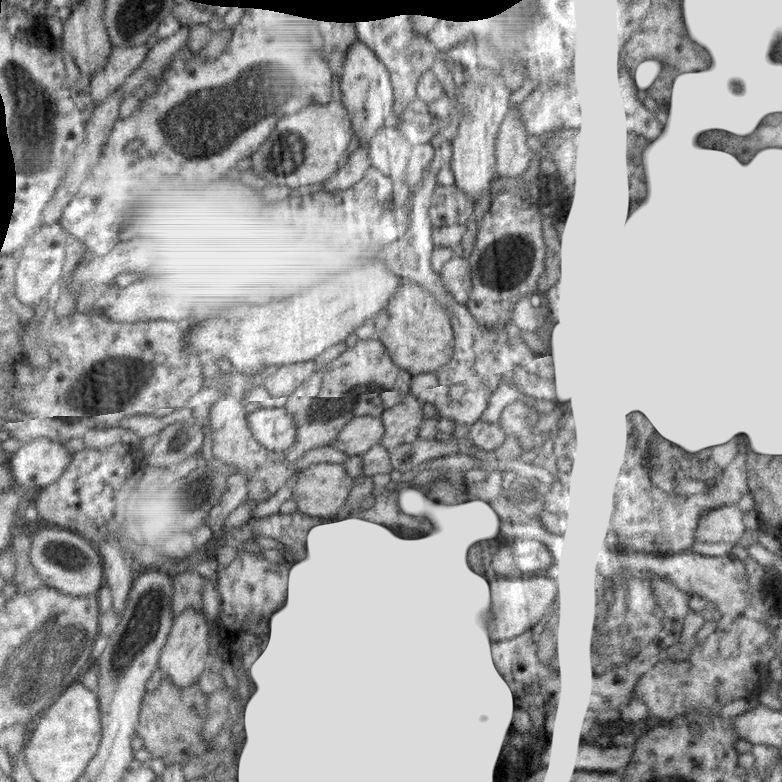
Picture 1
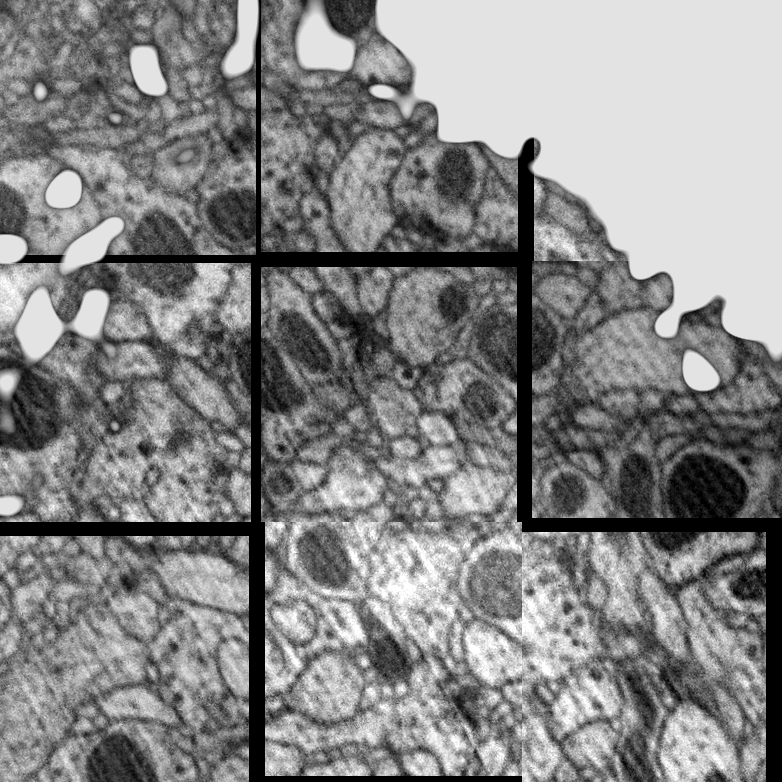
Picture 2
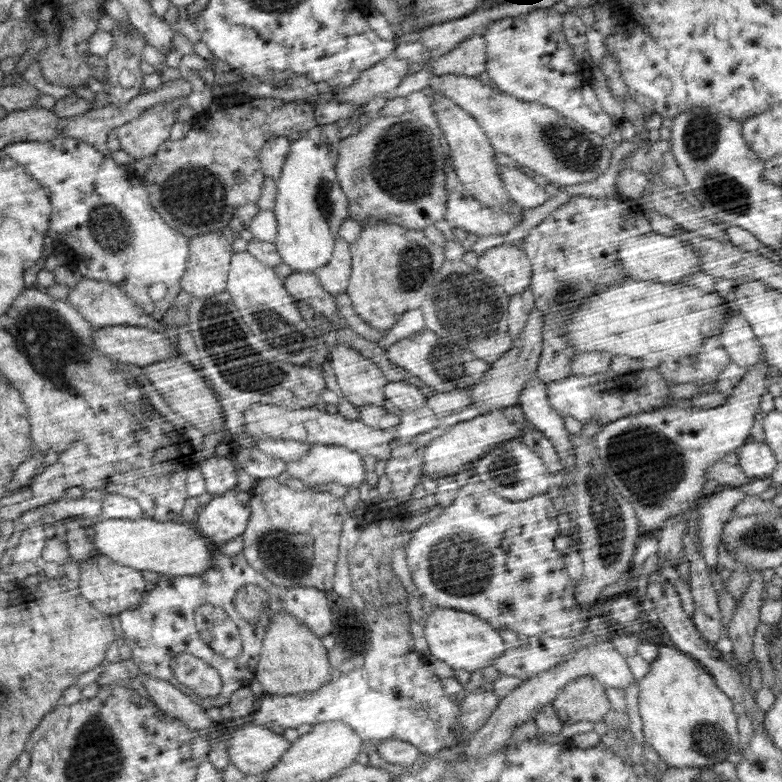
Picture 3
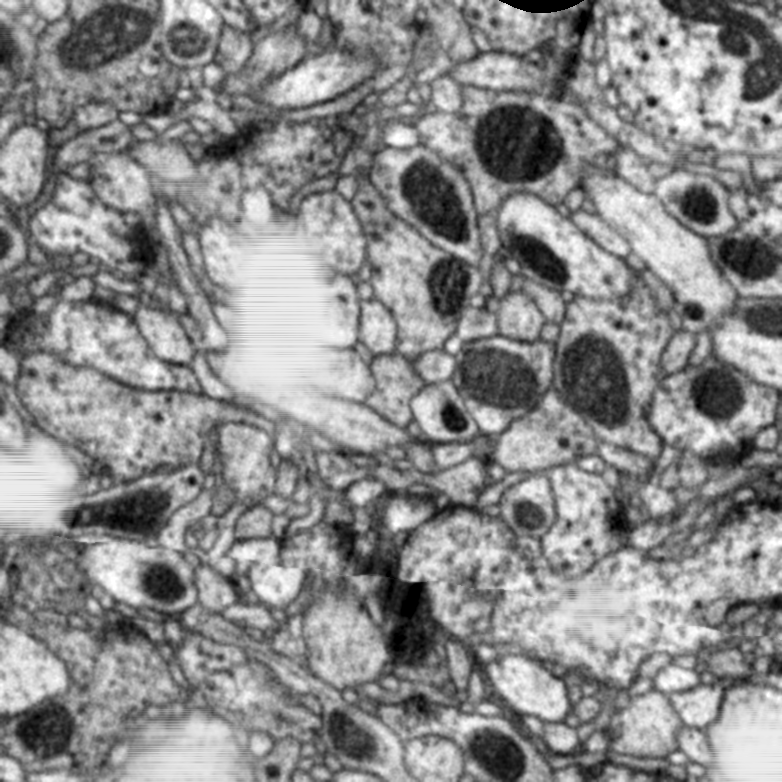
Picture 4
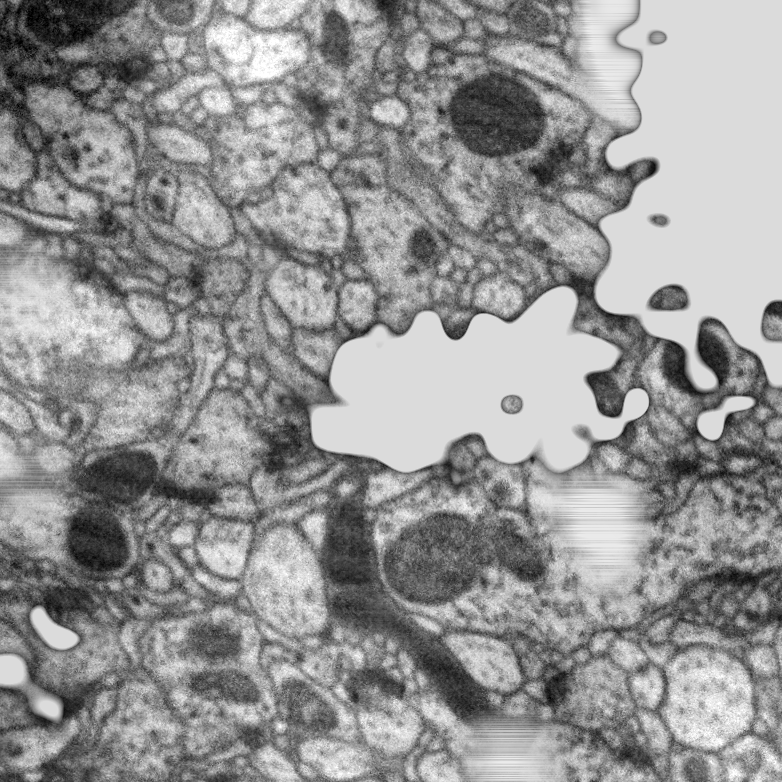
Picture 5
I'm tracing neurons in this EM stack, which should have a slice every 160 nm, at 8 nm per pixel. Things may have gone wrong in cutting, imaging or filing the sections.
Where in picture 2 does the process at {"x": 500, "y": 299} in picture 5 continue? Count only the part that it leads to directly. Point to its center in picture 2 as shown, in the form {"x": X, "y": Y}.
{"x": 565, "y": 295}

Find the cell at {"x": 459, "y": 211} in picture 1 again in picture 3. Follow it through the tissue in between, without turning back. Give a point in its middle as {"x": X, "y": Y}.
{"x": 393, "y": 170}

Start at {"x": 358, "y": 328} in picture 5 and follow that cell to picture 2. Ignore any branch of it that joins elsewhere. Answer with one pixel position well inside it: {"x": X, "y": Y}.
{"x": 373, "y": 287}

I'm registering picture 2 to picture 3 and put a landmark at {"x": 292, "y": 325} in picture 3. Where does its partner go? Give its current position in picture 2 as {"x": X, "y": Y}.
{"x": 333, "y": 353}

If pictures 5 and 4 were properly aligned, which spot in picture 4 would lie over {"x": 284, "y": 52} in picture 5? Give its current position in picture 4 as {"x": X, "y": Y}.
{"x": 307, "y": 82}

